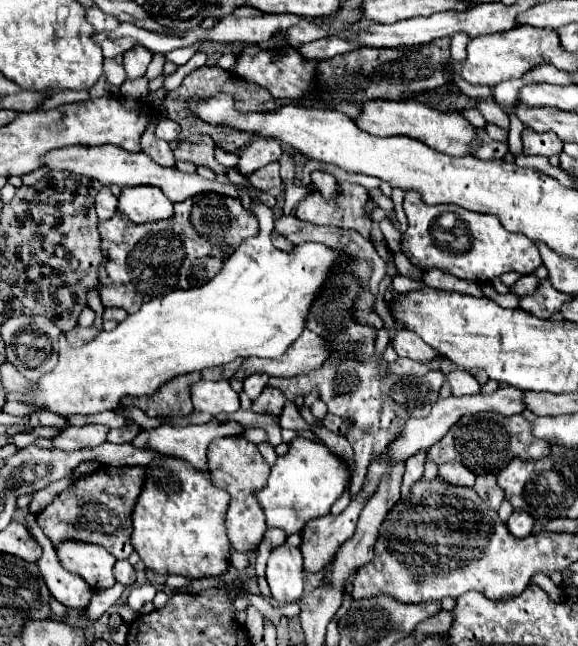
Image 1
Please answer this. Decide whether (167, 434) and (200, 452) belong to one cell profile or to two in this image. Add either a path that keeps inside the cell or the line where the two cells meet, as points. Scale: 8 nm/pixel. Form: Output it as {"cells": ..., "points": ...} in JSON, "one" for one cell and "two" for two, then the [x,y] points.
{"cells":"one","points":[[177,446]]}

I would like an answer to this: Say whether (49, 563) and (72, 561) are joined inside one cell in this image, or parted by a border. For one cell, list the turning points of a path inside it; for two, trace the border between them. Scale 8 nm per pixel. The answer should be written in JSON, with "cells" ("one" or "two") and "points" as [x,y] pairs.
{"cells":"two","points":[[55,546],[55,551],[63,567],[67,571],[82,577],[94,591]]}

